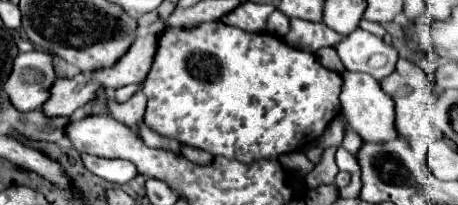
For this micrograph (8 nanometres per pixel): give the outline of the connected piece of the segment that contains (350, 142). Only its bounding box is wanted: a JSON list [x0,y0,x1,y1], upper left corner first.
[342,129,362,155]

